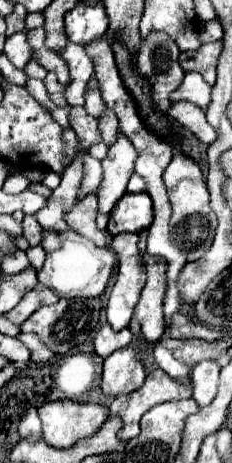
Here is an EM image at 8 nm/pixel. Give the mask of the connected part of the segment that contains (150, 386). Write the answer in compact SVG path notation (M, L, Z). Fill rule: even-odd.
M153 371L147 375L143 387L139 387L133 393L119 395L109 399L107 403L107 417L111 419L117 415L123 421L123 427L119 431L121 441L129 441L139 435L139 421L141 417L155 405L175 399L187 399L191 397L191 385L175 383L165 371Z

